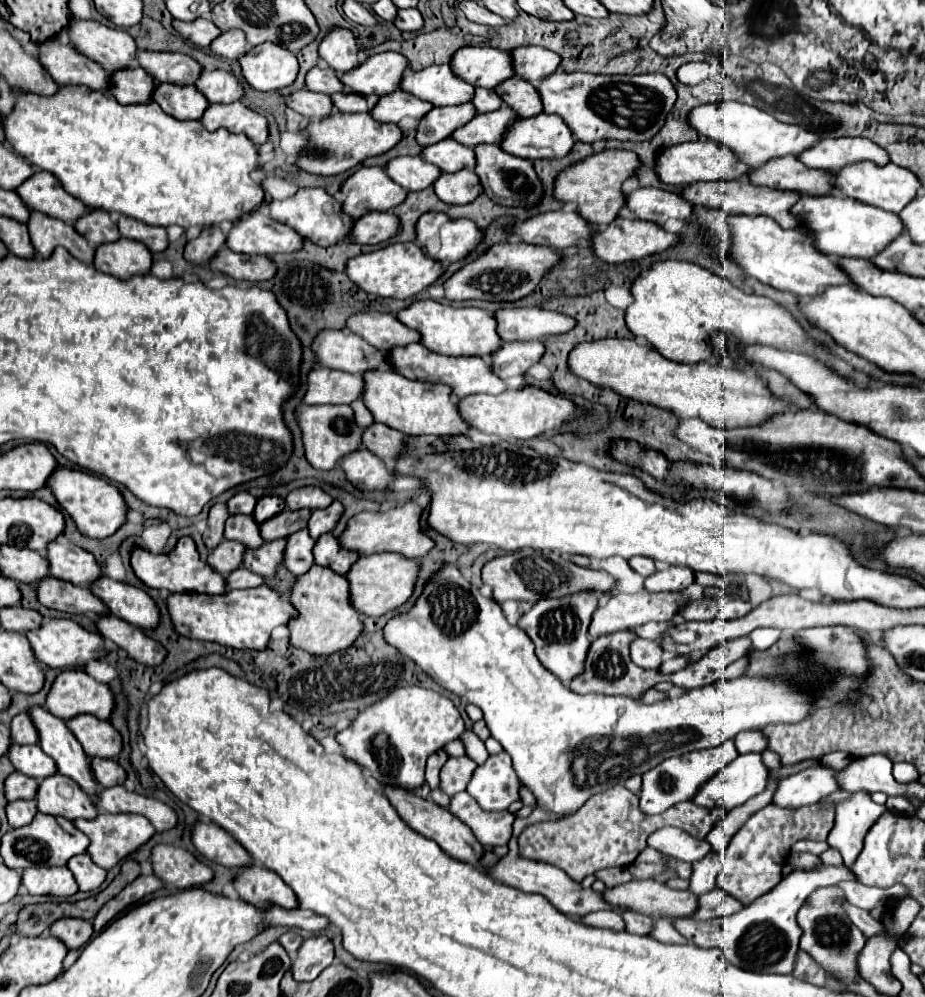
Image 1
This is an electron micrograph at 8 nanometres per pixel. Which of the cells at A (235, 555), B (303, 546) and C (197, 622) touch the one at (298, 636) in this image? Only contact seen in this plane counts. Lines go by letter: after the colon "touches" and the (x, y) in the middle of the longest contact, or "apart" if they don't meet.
A: apart
B: touches (306, 572)
C: touches (294, 607)

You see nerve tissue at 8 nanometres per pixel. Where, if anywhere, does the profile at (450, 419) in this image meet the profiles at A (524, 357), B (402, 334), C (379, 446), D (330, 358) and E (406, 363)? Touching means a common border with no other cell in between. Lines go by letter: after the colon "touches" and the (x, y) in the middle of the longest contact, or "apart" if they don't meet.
A: apart
B: apart
C: touches (392, 428)
D: touches (375, 369)
E: touches (425, 381)

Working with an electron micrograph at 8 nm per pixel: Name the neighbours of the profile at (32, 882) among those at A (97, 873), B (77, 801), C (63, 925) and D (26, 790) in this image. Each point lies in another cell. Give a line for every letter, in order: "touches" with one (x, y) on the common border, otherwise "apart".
A: touches (73, 876)
B: apart
C: apart
D: apart

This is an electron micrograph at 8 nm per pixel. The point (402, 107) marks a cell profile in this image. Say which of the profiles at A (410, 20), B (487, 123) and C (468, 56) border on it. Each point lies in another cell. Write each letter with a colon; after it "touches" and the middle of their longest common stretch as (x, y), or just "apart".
A: apart
B: apart
C: apart

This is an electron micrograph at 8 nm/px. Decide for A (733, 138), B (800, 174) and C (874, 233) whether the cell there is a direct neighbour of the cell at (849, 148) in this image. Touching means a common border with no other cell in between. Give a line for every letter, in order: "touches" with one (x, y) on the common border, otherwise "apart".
A: touches (808, 149)
B: touches (813, 167)
C: apart

